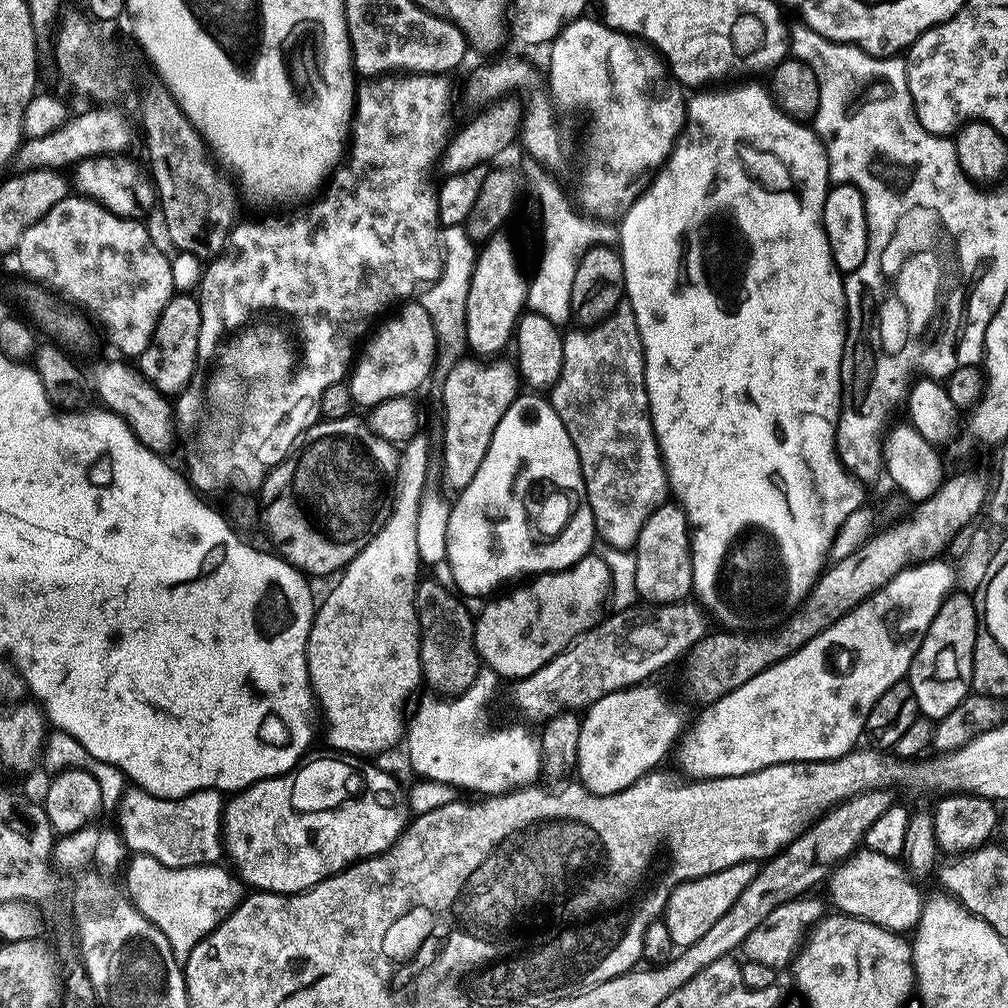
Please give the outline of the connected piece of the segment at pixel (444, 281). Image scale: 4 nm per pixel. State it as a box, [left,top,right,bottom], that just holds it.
[423,225,475,386]

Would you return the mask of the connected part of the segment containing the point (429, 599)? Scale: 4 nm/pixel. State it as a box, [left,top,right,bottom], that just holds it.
[416,578,482,698]

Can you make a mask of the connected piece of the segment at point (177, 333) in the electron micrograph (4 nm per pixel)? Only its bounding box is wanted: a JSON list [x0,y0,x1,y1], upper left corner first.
[138,294,202,394]

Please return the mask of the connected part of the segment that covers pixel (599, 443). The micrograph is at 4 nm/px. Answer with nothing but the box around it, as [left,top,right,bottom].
[550,302,669,550]

